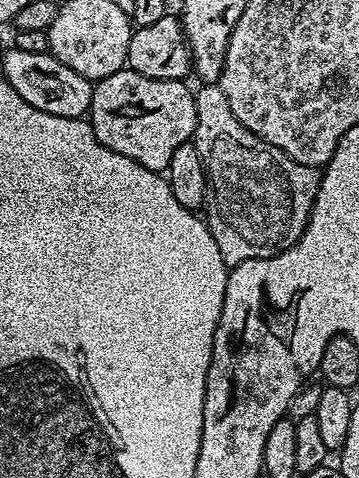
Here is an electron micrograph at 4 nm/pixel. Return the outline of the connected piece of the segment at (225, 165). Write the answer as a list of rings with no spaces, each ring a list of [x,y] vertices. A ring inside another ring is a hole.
[[[204,84],[201,87],[201,90],[197,89],[195,91],[196,132],[194,135],[194,145],[198,148],[198,152],[204,161],[204,175],[208,181],[208,197],[206,199],[206,211],[208,210],[208,214],[206,213],[206,221],[210,232],[214,236],[214,244],[218,244],[218,252],[222,252],[222,260],[229,264],[235,264],[244,261],[245,258],[269,258],[275,254],[280,254],[283,250],[288,250],[299,242],[300,237],[304,234],[304,230],[308,227],[308,218],[312,215],[312,205],[316,199],[316,189],[320,187],[320,174],[317,167],[298,164],[298,160],[286,156],[286,152],[274,148],[274,144],[254,136],[245,126],[240,125],[239,120],[230,112],[230,104],[218,84]]]

